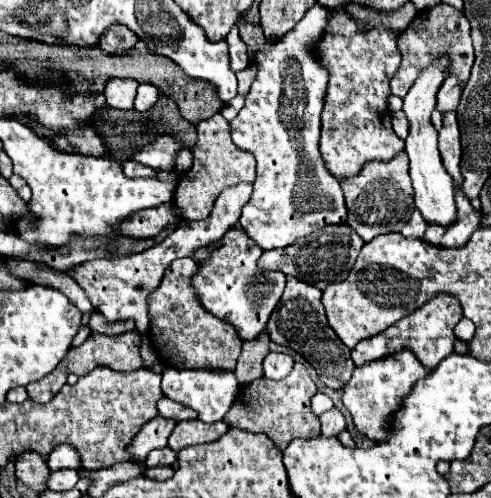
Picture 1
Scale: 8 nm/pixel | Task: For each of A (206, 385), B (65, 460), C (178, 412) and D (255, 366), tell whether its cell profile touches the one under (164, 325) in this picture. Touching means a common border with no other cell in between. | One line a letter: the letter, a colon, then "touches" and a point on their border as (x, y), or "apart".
A: touches (199, 368)
B: apart
C: apart
D: touches (238, 357)

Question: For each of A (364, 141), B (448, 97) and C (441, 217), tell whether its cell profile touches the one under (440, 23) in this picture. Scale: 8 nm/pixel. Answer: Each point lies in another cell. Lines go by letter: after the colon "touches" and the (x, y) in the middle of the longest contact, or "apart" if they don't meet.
A: touches (398, 65)
B: touches (457, 77)
C: touches (429, 66)

